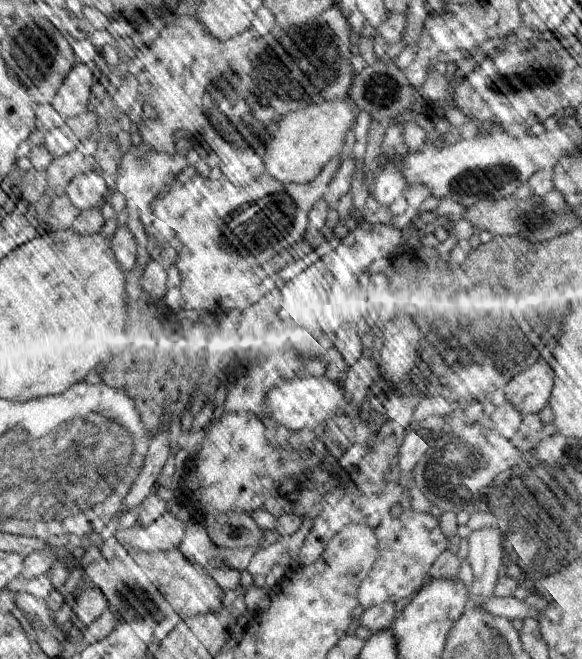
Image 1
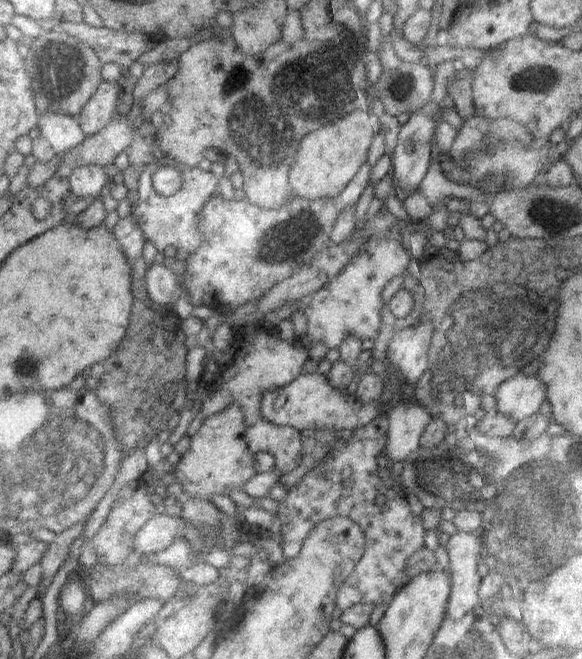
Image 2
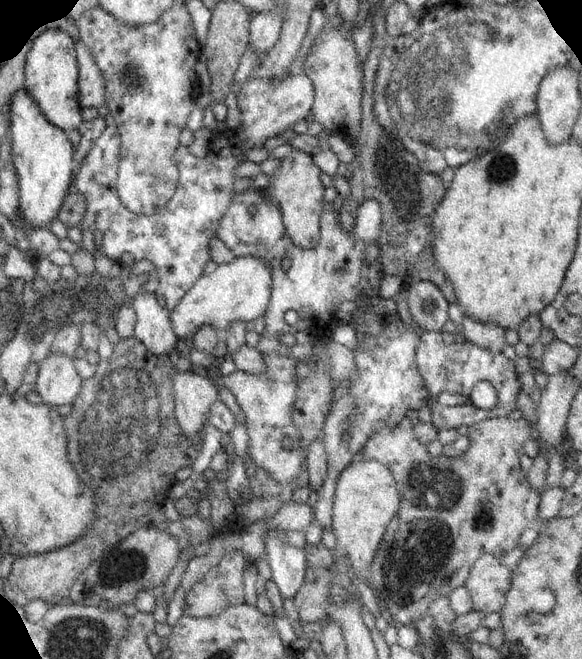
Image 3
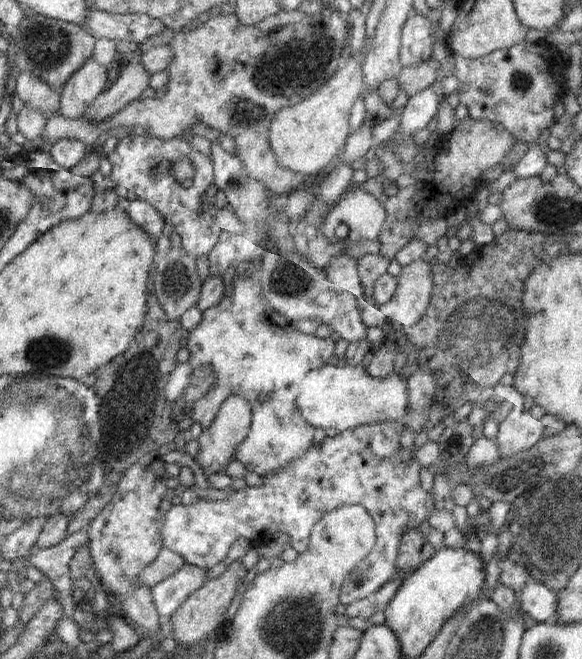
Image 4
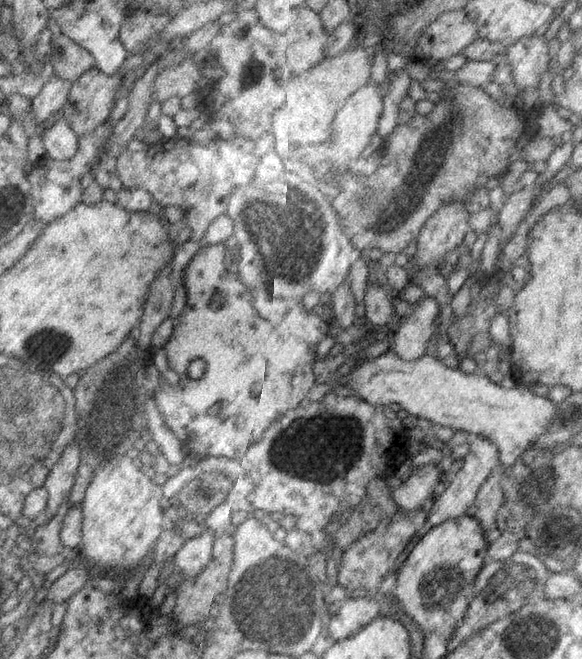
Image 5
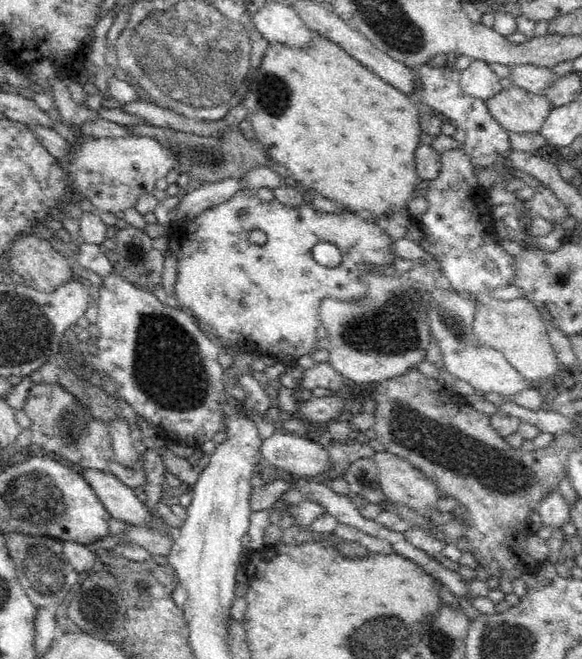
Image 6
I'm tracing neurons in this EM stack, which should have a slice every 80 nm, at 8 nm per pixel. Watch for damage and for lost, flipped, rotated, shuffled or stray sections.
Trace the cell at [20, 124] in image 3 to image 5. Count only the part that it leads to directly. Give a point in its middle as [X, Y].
[436, 585]

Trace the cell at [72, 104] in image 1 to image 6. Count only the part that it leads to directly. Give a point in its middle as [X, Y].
[517, 111]

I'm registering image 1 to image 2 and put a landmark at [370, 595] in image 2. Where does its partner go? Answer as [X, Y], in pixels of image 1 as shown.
[388, 595]

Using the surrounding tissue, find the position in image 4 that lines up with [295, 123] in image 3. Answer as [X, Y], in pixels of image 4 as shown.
[188, 507]

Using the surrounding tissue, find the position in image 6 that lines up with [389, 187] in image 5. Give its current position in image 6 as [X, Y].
[428, 415]

